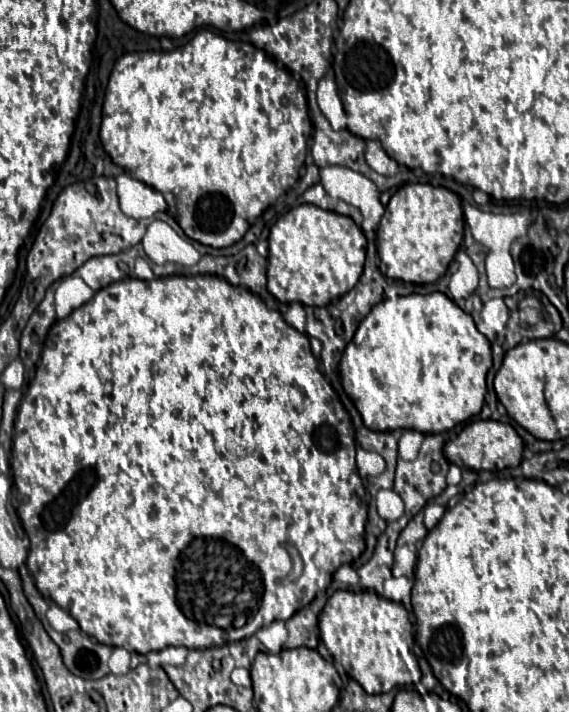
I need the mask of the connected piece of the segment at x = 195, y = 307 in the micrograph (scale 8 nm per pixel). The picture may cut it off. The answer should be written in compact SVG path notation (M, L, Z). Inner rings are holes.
M171 275L171 277L155 277L151 281L143 281L137 277L127 277L121 279L117 283L111 283L109 287L97 291L93 295L91 301L87 301L85 305L81 305L79 309L75 309L69 317L55 321L55 325L49 329L49 335L45 339L43 345L43 355L41 355L41 363L37 367L37 375L31 381L31 385L27 387L21 405L19 405L19 415L15 421L15 435L13 435L13 453L11 453L11 469L13 469L13 479L15 479L15 487L17 487L17 501L19 501L19 517L23 523L23 529L29 537L29 557L27 557L27 569L33 575L33 581L37 585L37 589L41 591L41 595L45 599L55 601L59 607L67 607L69 613L73 615L73 619L79 623L79 627L95 637L99 643L103 645L111 645L111 647L123 647L129 653L149 653L149 651L159 651L165 647L187 647L187 649L207 649L211 645L221 645L225 641L239 641L245 637L255 635L255 631L259 631L261 627L267 627L273 621L287 621L295 611L307 607L313 597L327 589L327 585L331 583L331 577L335 573L335 569L343 563L353 563L365 549L365 521L367 521L367 491L363 487L363 481L357 473L355 467L355 437L353 437L353 427L349 421L349 415L345 411L345 407L341 405L339 397L335 395L333 387L329 385L329 381L325 379L325 375L319 369L319 361L315 359L315 355L311 353L309 347L309 337L305 333L299 333L297 329L293 329L289 323L285 323L285 319L281 317L279 311L269 309L259 297L255 297L251 291L247 291L245 287L235 287L231 283L227 283L227 279L219 279L217 275ZM53 463L55 463L55 491L41 491L41 485L45 485L45 471L53 473ZM263 525L277 525L277 537L282 544L289 544L297 547L297 551L301 553L301 559L305 563L303 575L297 581L291 583L283 583L283 581L261 581L261 573L259 573L259 565L257 565L257 557L259 557L259 529L263 529Z

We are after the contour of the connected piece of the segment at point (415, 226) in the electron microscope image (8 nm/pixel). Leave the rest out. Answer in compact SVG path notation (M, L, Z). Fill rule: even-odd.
M403 185L387 203L385 215L377 229L379 269L383 275L405 283L433 283L449 267L465 233L465 219L459 197L435 185ZM457 231L457 239L455 239Z

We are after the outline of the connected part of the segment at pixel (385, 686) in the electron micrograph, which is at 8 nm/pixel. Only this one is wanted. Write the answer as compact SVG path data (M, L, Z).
M335 591L319 615L319 631L331 657L371 695L421 680L418 658L410 648L415 643L414 630L401 603L389 601L373 591Z

